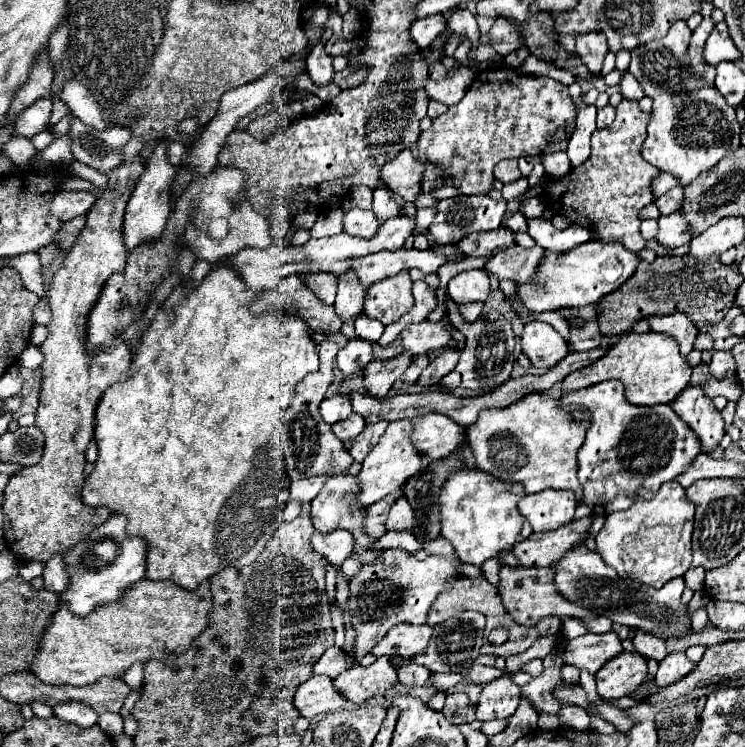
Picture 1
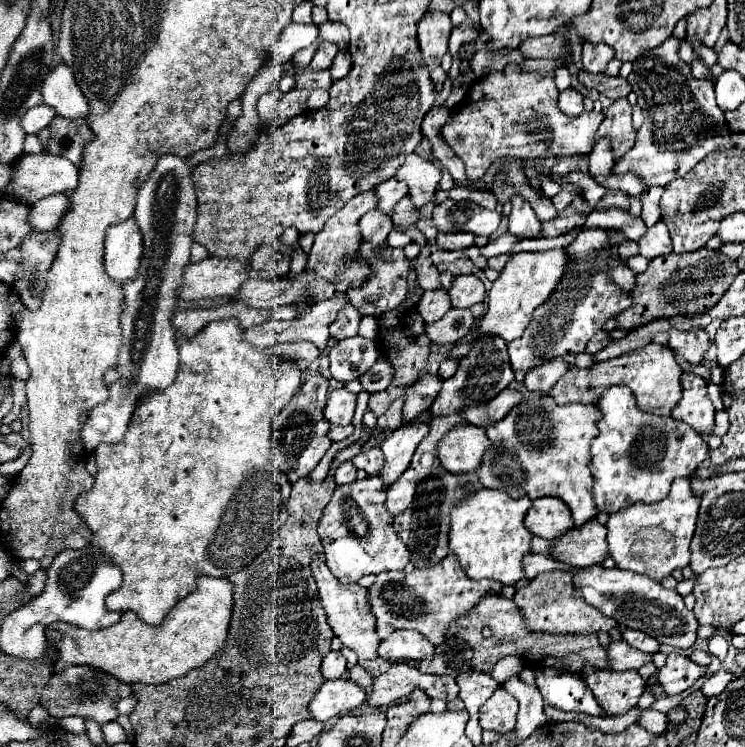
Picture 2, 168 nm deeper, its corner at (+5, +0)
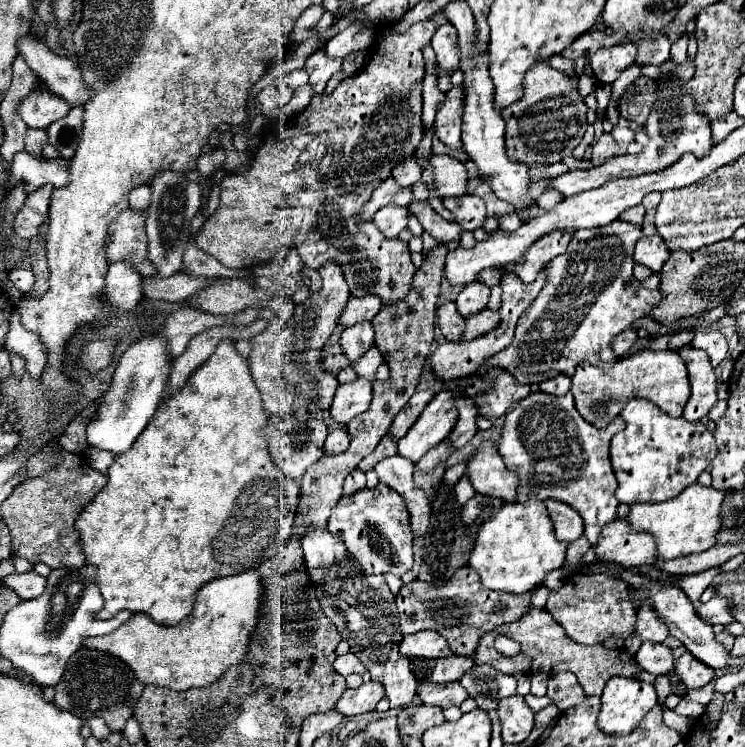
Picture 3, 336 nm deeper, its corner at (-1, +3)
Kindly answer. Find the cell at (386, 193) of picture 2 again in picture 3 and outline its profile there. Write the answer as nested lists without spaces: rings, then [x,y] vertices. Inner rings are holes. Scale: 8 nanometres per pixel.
[[[411,156],[403,162],[399,162],[391,174],[401,186],[411,186],[421,180],[421,172],[423,172],[423,168],[417,164],[417,158]]]

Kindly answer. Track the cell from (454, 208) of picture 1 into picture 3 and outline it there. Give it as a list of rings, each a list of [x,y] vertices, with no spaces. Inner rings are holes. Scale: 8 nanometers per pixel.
[[[465,194],[459,198],[443,198],[443,204],[447,210],[451,210],[457,218],[457,224],[467,230],[477,230],[487,220],[485,202],[479,196]]]

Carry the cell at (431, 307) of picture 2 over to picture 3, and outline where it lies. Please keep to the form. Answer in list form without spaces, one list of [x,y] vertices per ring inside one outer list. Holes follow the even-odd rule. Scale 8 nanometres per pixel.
[[[445,302],[439,308],[439,330],[449,342],[461,342],[463,338],[463,316],[459,316],[453,302]]]

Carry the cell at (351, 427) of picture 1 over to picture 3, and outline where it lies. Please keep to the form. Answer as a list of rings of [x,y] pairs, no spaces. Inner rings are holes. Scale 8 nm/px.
[[[333,430],[329,432],[325,444],[323,444],[323,454],[341,454],[349,446],[349,436],[343,430]]]

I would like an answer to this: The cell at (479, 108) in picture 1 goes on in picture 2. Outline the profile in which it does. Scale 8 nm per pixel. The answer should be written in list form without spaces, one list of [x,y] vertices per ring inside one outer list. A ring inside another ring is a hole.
[[[507,65],[503,71],[489,73],[489,83],[483,83],[479,91],[467,91],[465,101],[451,111],[439,137],[451,147],[451,151],[465,163],[467,179],[477,183],[483,179],[487,167],[499,157],[561,157],[561,155],[589,155],[593,149],[593,137],[603,111],[583,113],[579,117],[567,117],[557,111],[559,89],[555,87],[553,73],[519,73],[515,65]]]

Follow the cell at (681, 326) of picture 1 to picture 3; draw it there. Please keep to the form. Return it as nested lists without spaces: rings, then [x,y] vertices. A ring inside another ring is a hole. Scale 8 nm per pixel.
[[[697,332],[691,346],[705,350],[713,366],[719,366],[727,356],[727,340],[721,336],[721,332]]]

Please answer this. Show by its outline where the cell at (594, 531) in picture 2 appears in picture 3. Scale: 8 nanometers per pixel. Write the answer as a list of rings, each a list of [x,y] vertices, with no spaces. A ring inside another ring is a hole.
[[[621,518],[603,528],[595,552],[601,562],[625,568],[655,564],[655,540],[647,532],[631,532],[631,524]]]

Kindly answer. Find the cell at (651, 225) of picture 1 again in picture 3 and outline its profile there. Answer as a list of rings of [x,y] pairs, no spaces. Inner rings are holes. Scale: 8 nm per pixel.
[[[639,204],[635,208],[627,208],[619,218],[627,220],[627,222],[633,222],[633,224],[643,224],[643,216],[645,216],[645,208]]]

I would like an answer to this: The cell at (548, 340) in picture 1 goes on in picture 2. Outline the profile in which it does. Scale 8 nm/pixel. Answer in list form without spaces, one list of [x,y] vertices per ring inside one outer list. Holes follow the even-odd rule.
[[[553,359],[553,363],[541,363],[539,367],[533,367],[533,371],[527,371],[525,375],[525,387],[531,391],[543,391],[549,393],[549,389],[557,383],[559,377],[563,377],[569,371],[569,365],[563,359]]]

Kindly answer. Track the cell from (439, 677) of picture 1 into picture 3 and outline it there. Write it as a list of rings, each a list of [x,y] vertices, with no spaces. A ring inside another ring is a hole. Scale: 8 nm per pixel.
[[[419,682],[417,694],[427,706],[439,706],[439,708],[449,708],[449,706],[461,706],[461,702],[467,698],[467,690],[459,682],[451,684],[431,684],[431,682]]]

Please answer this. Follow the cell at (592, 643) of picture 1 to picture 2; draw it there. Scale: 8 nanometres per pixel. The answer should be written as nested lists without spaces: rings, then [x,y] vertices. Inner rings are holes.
[[[623,639],[619,641],[609,641],[605,647],[609,655],[609,669],[613,671],[625,671],[625,669],[639,669],[645,661],[651,661],[651,655],[629,647]]]

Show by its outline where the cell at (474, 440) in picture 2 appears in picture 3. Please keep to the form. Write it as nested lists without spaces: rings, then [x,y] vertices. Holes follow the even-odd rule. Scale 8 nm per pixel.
[[[485,442],[473,454],[467,464],[467,474],[479,494],[501,498],[503,502],[517,502],[519,478],[515,472],[505,468],[501,454],[495,450],[493,442]]]

